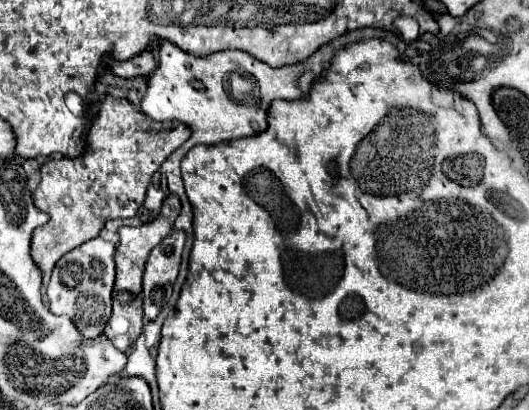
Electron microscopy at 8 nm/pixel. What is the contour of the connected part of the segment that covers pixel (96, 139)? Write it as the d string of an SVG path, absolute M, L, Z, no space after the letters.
M108 95L98 103L98 113L86 135L86 153L76 159L62 157L40 167L40 185L32 199L40 211L50 215L50 221L34 231L32 255L42 269L44 287L62 255L96 237L108 219L134 217L138 213L150 177L188 137L188 125L180 121L152 121L128 99Z

